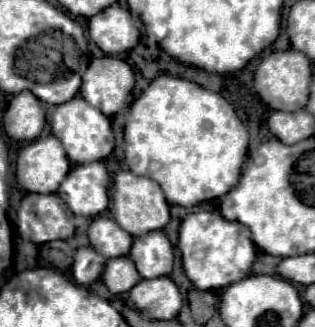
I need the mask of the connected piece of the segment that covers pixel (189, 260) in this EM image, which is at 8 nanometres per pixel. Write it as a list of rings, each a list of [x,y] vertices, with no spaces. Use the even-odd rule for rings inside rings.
[[[217,211],[191,213],[179,227],[179,243],[183,255],[183,269],[197,289],[225,289],[229,283],[243,279],[251,273],[255,261],[255,243],[251,241],[249,229],[237,221],[223,219]]]

